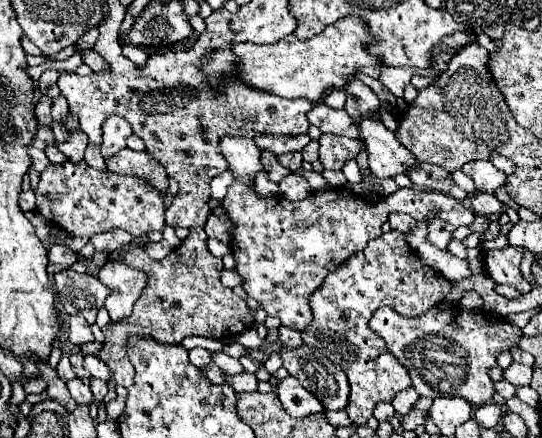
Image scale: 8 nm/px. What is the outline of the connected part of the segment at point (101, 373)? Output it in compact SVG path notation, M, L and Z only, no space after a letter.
M85 355L83 367L89 371L91 377L97 377L97 379L103 379L103 381L109 381L109 379L111 379L109 367L107 367L101 359L97 359L95 355Z

